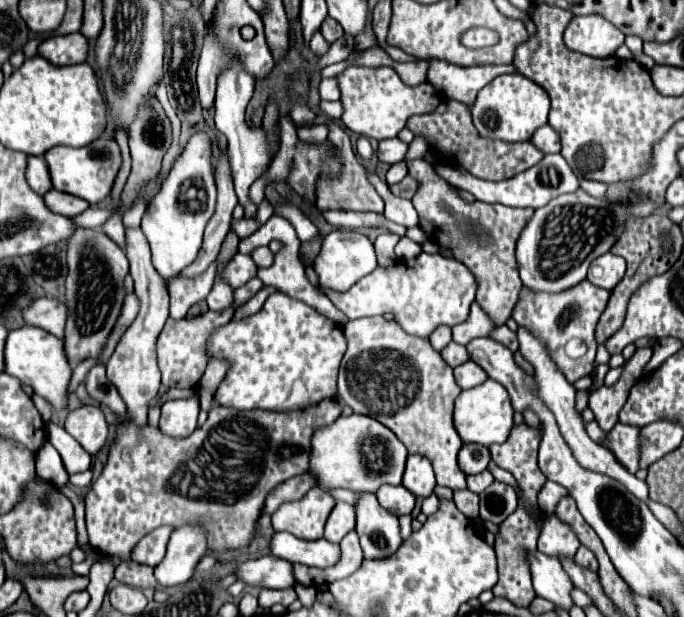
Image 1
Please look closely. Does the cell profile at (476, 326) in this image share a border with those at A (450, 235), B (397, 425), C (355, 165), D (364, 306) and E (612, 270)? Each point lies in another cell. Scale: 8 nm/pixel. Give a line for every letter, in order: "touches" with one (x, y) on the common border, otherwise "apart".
A: touches (487, 312)
B: apart
C: apart
D: touches (466, 317)
E: apart

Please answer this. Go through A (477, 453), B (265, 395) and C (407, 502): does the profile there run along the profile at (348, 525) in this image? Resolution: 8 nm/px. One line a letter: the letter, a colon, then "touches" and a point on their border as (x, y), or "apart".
A: apart
B: apart
C: apart

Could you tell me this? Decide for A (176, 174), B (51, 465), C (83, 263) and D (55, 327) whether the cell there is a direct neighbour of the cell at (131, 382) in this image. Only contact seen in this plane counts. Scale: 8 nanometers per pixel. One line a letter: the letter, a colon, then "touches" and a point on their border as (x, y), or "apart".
A: touches (150, 255)
B: apart
C: touches (128, 261)
D: apart

